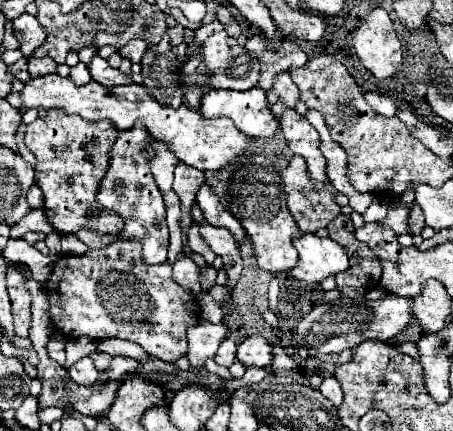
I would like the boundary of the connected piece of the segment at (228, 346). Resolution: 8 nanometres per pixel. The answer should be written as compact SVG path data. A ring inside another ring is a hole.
M230 336L230 338L226 338L226 342L222 342L222 346L218 348L218 352L216 352L216 356L214 356L214 362L218 364L218 366L232 366L234 364L234 360L236 360L236 342L234 342L234 338Z

